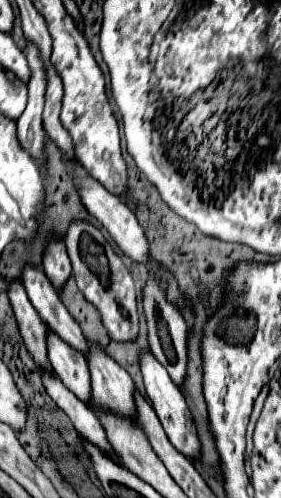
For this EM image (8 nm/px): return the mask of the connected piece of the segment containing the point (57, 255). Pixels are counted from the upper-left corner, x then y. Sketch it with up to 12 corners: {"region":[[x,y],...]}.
{"region":[[53,240],[43,270],[57,292],[71,276],[65,244]]}

